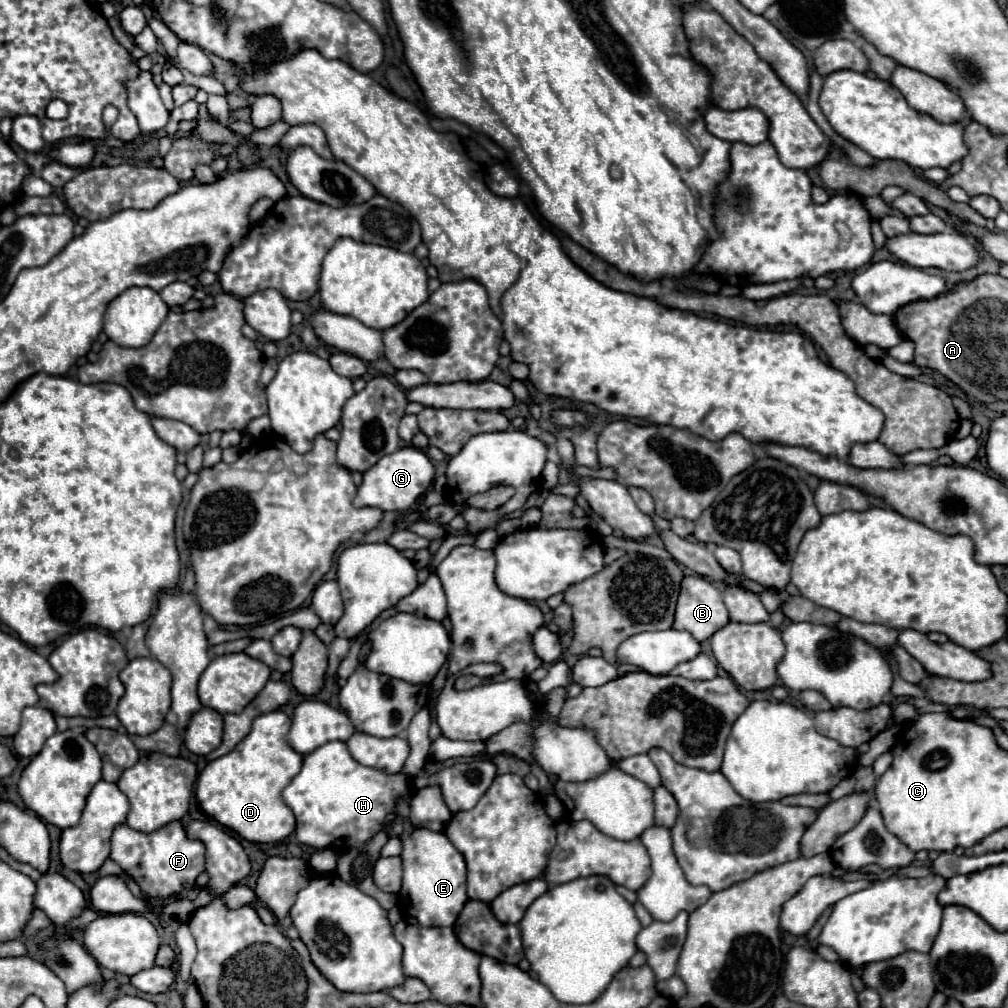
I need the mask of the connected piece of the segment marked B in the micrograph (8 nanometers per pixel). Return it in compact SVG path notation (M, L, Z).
M684 576L676 606L674 628L690 632L698 642L708 640L728 624L722 592L700 576Z

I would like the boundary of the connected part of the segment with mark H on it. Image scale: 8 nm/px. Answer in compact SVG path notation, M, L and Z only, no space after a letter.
M326 742L304 756L302 770L284 788L282 798L296 816L298 842L316 850L334 848L336 852L344 852L346 848L360 848L372 840L376 832L384 830L390 812L398 818L394 822L394 832L400 832L400 820L410 814L410 798L414 790L412 776L402 772L388 774L362 766L350 756L346 742Z

